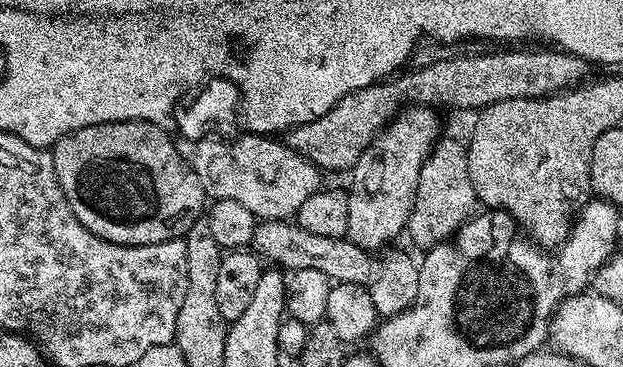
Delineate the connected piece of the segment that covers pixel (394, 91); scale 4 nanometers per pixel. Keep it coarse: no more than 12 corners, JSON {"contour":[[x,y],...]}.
{"contour":[[500,48],[405,69],[292,127],[348,172],[409,104],[479,112],[589,77],[559,48]]}

